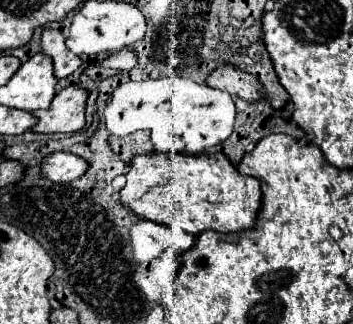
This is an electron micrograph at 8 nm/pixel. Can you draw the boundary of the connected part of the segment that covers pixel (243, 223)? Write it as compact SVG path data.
M223 153L137 155L125 177L127 185L121 189L121 203L141 219L179 227L191 235L209 229L219 233L253 229L261 207L261 183L255 177L243 177Z

